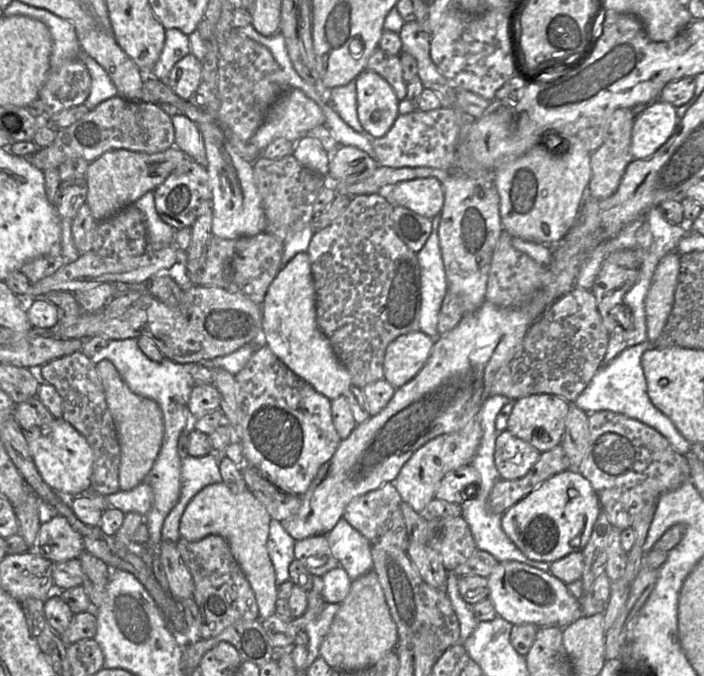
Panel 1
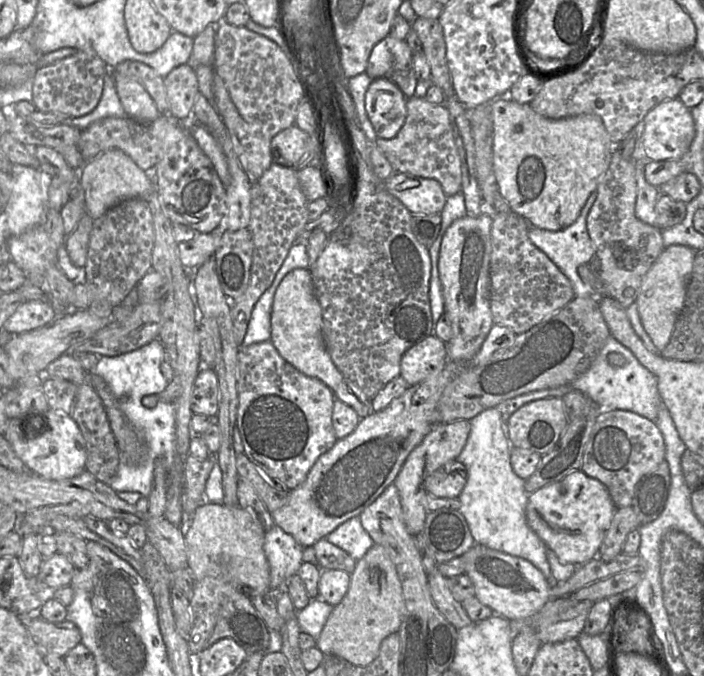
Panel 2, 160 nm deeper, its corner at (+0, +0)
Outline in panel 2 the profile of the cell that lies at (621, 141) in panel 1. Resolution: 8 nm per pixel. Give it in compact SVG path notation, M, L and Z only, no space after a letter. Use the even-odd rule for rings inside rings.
M615 148L610 165L601 177L597 198L587 216L588 234L595 247L599 261L599 276L604 295L616 300L623 308L636 301L642 280L652 264L664 250L662 230L639 220L635 215L637 181L632 159L622 156Z

